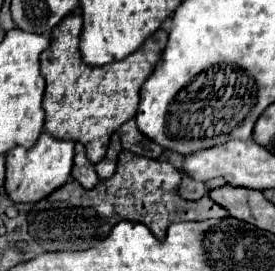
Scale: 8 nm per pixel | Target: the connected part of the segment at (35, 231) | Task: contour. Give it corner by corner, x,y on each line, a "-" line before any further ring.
123,151
119,155
121,165
111,179
99,181
91,191
83,189
77,181
53,191
49,197
33,205
29,213
29,233
45,251
83,251
93,247
99,239
107,237
111,227
123,219
143,223
157,239
163,239
167,227
175,221
205,221
211,217
227,217
227,209
209,199
185,201
179,197
179,183
183,179
167,161
147,159

